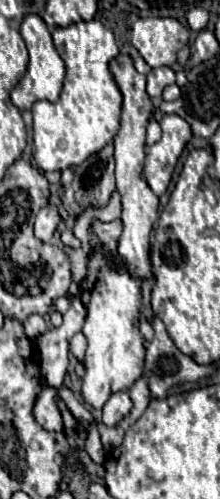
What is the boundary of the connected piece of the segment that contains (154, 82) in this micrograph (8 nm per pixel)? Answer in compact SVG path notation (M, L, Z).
M161 67L161 69L153 69L147 79L149 79L147 81L149 97L161 97L163 89L167 85L173 85L175 83L175 73L169 67Z

